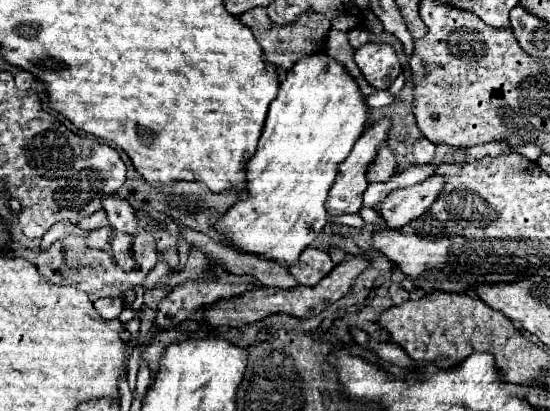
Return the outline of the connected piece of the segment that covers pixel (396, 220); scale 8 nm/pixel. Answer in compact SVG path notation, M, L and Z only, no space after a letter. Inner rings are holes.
M430 176L410 188L392 190L380 204L374 206L374 210L380 212L380 218L384 220L386 228L406 226L430 208L430 204L438 198L442 186L442 176Z

